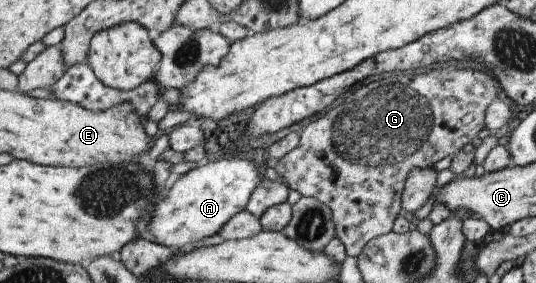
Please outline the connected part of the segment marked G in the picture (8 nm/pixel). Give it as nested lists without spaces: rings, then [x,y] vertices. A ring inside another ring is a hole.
[[[450,66],[449,69],[426,69],[426,71],[418,73],[418,75],[415,71],[390,72],[390,75],[382,77],[378,81],[355,87],[342,103],[332,107],[325,115],[322,115],[316,121],[312,121],[303,130],[300,130],[298,145],[278,160],[275,170],[290,190],[295,189],[302,196],[316,198],[331,209],[335,235],[344,244],[347,255],[358,257],[358,254],[361,253],[371,239],[392,232],[394,220],[400,215],[399,213],[401,213],[400,210],[402,209],[400,196],[412,169],[434,167],[434,163],[438,163],[447,155],[454,155],[454,153],[460,152],[464,145],[472,143],[472,139],[476,136],[478,137],[480,130],[485,127],[485,111],[488,105],[492,103],[492,100],[497,97],[496,88],[498,87],[499,83],[495,77],[490,77],[488,73],[478,69],[456,69],[456,67]]]

